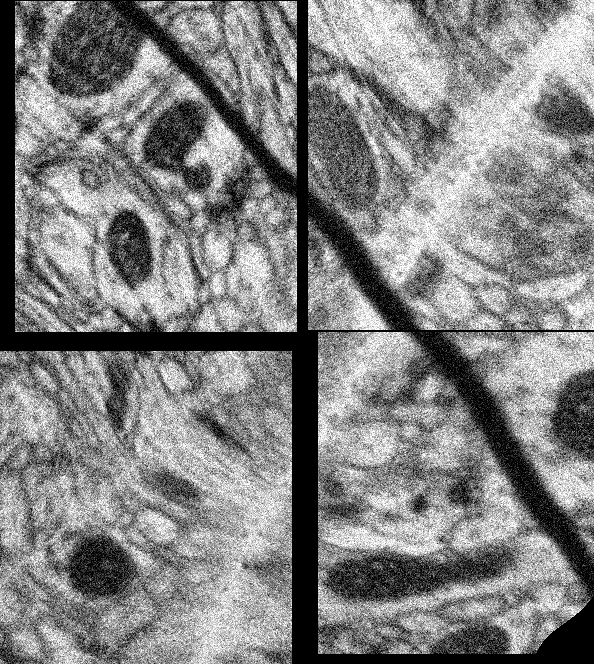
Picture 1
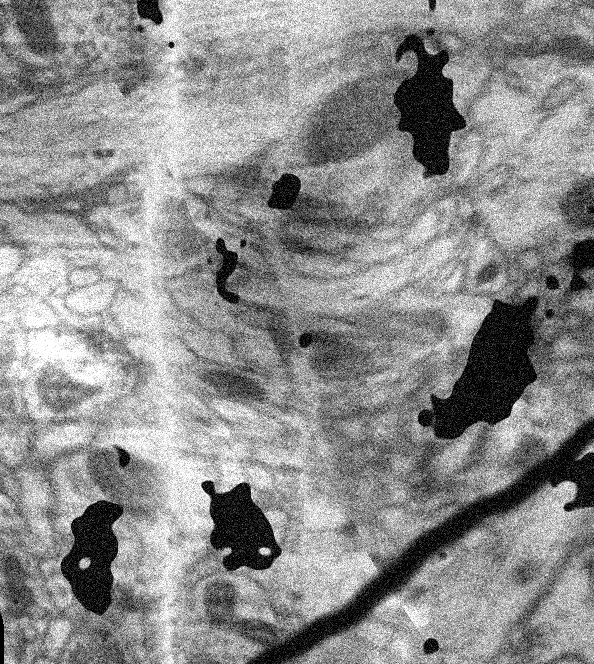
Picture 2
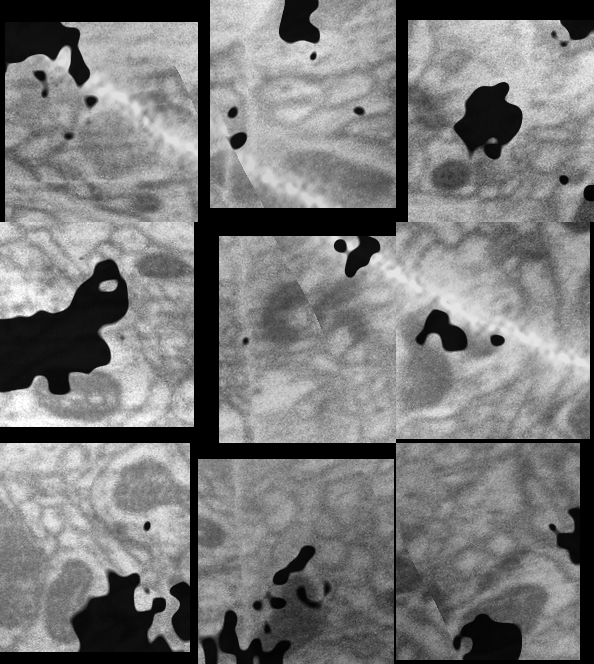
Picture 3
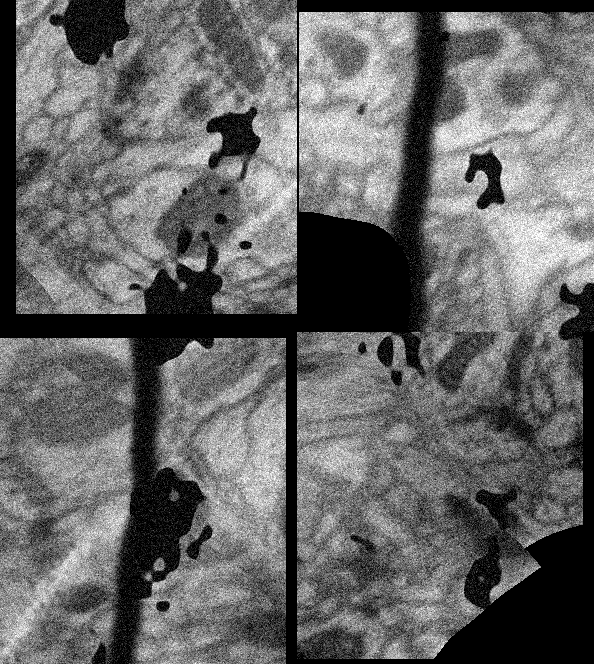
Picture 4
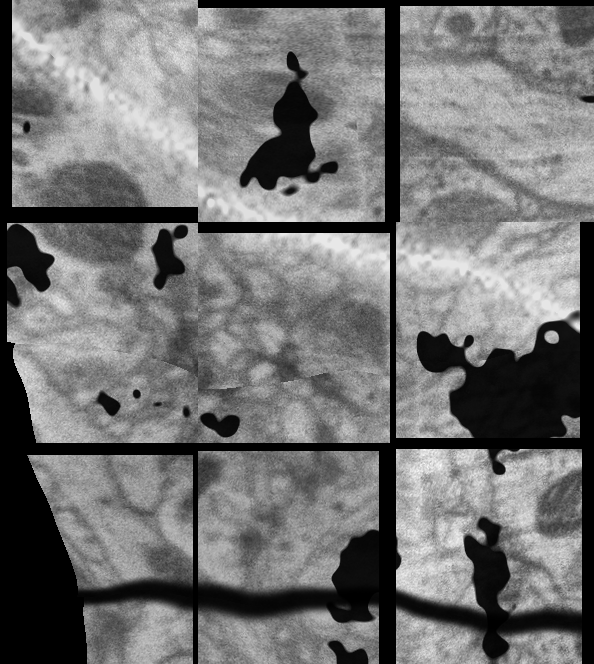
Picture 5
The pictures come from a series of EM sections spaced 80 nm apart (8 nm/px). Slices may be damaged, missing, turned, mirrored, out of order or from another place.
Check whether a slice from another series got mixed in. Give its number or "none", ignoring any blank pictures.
none

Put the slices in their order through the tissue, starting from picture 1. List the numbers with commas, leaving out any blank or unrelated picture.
1, 5, 2, 4, 3

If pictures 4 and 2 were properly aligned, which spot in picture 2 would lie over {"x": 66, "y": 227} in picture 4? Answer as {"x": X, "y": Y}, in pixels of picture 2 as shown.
{"x": 261, "y": 467}

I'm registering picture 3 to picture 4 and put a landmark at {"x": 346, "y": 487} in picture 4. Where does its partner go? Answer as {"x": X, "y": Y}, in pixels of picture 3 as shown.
{"x": 363, "y": 523}

